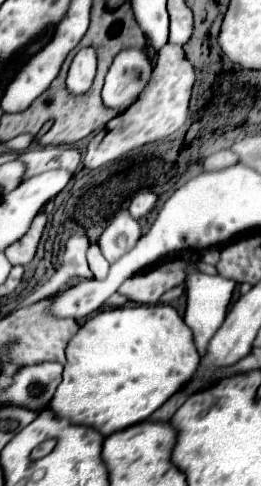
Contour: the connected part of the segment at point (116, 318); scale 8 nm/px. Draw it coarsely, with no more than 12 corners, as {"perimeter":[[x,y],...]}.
{"perimeter":[[172,305],[102,311],[48,407],[102,435],[150,417],[198,353]]}

